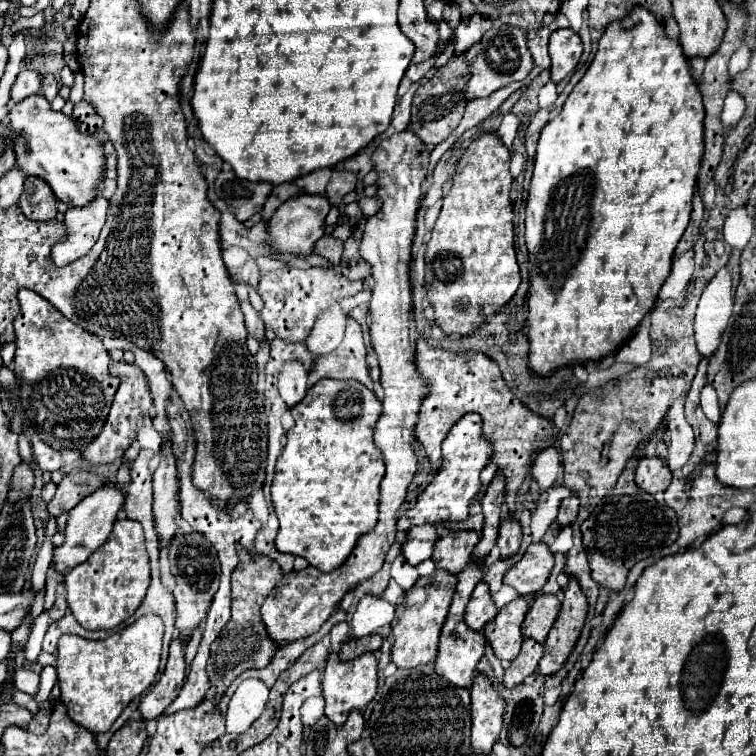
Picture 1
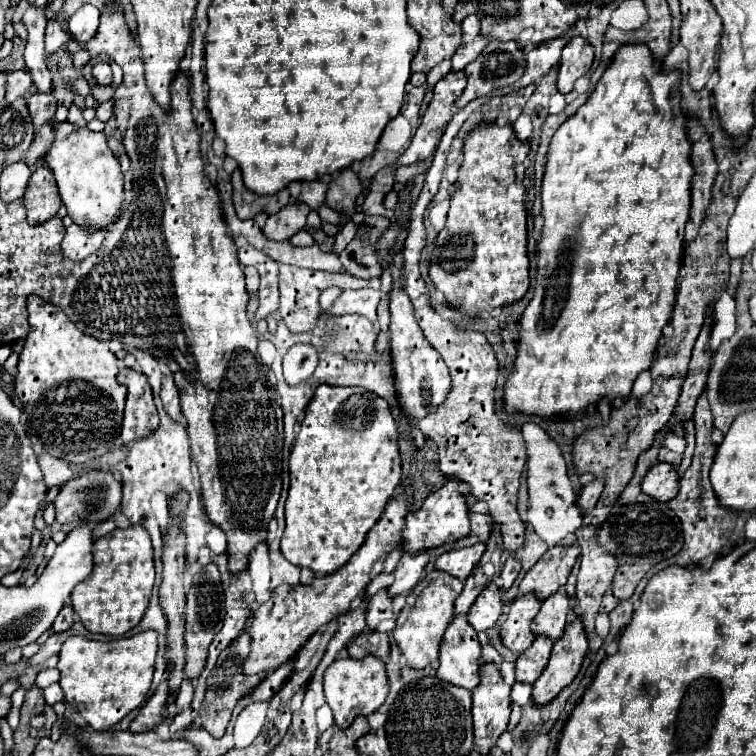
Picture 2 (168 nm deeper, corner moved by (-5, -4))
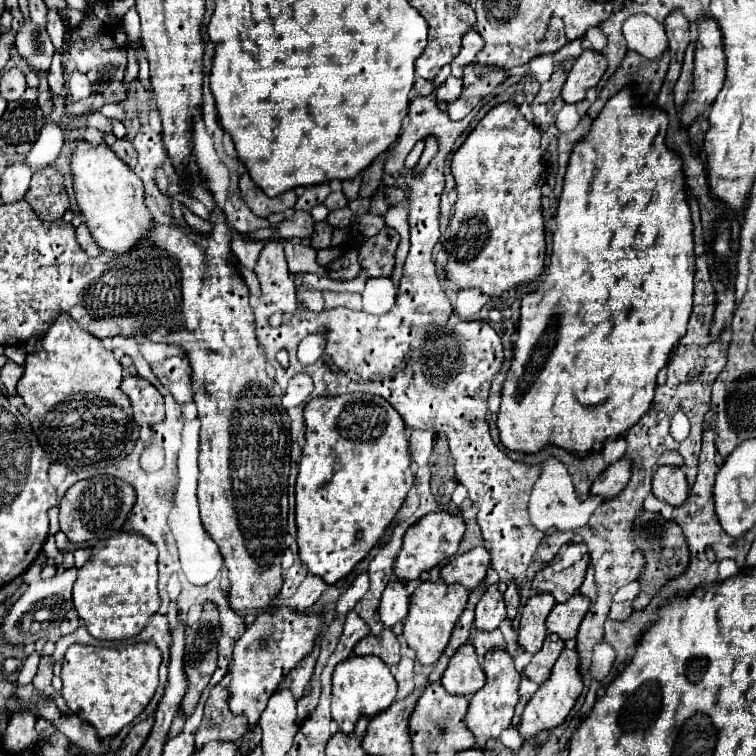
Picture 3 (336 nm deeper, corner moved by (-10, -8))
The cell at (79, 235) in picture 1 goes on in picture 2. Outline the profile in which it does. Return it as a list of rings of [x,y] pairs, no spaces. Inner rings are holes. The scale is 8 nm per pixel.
[[[72,223],[66,229],[66,237],[60,245],[62,257],[66,257],[70,261],[82,261],[82,259],[86,259],[88,255],[92,255],[94,251],[100,249],[104,237],[106,237],[106,229],[90,231],[86,227]]]

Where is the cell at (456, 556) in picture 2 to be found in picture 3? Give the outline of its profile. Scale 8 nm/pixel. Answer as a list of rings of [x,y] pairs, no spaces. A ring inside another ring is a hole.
[[[473,547],[471,551],[453,557],[441,567],[441,579],[445,583],[459,583],[469,591],[477,589],[489,569],[489,551],[485,547]]]

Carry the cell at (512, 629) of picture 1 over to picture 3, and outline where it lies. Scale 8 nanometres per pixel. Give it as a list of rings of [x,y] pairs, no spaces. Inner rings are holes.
[[[539,593],[539,595],[533,595],[523,607],[521,623],[519,623],[519,645],[531,655],[541,649],[547,637],[545,619],[553,609],[553,605],[555,605],[555,599],[549,593]]]

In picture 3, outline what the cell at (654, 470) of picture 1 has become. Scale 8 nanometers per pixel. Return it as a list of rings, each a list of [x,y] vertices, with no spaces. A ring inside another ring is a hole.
[[[663,465],[653,475],[653,495],[669,505],[681,505],[689,495],[689,485],[685,479],[685,471],[681,467]]]

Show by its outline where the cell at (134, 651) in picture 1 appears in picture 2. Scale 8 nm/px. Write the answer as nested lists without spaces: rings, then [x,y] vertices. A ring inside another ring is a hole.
[[[146,629],[128,639],[108,643],[86,637],[68,637],[60,651],[60,687],[66,703],[96,731],[110,729],[132,709],[140,707],[150,691],[154,663],[158,655],[158,631]]]

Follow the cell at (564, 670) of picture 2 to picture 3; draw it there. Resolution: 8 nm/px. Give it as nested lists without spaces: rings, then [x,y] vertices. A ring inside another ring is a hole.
[[[563,649],[561,657],[557,659],[557,663],[553,665],[553,673],[551,677],[541,683],[541,687],[537,689],[537,693],[529,699],[529,703],[525,705],[525,711],[521,715],[521,723],[519,723],[519,735],[523,741],[529,741],[533,739],[537,733],[545,731],[545,729],[553,729],[553,727],[559,727],[569,711],[573,709],[575,701],[579,699],[581,695],[581,689],[583,689],[583,681],[581,681],[581,675],[579,675],[579,657],[577,657],[577,651],[575,649]]]

